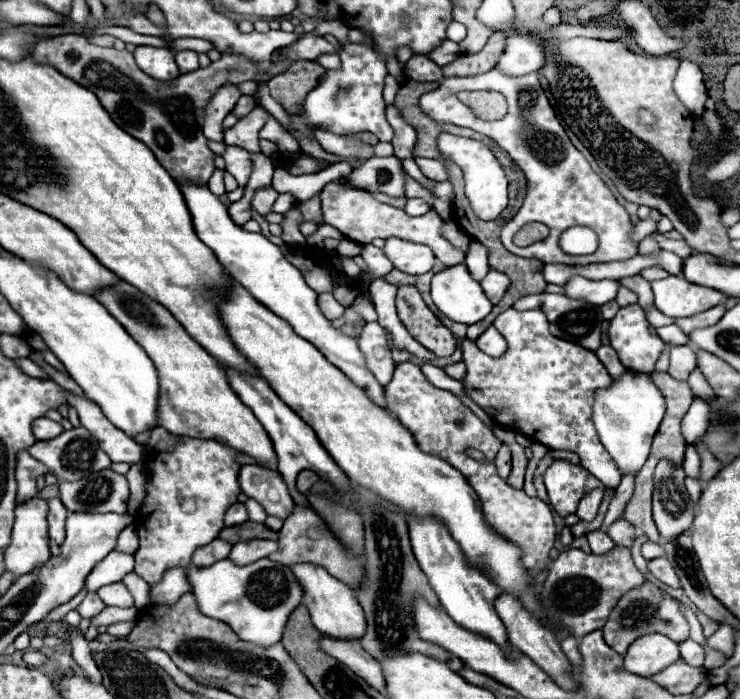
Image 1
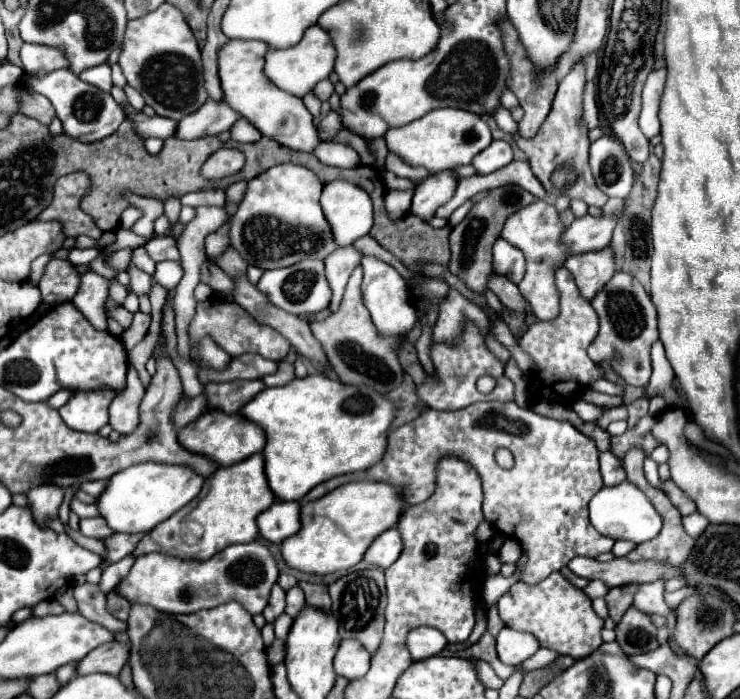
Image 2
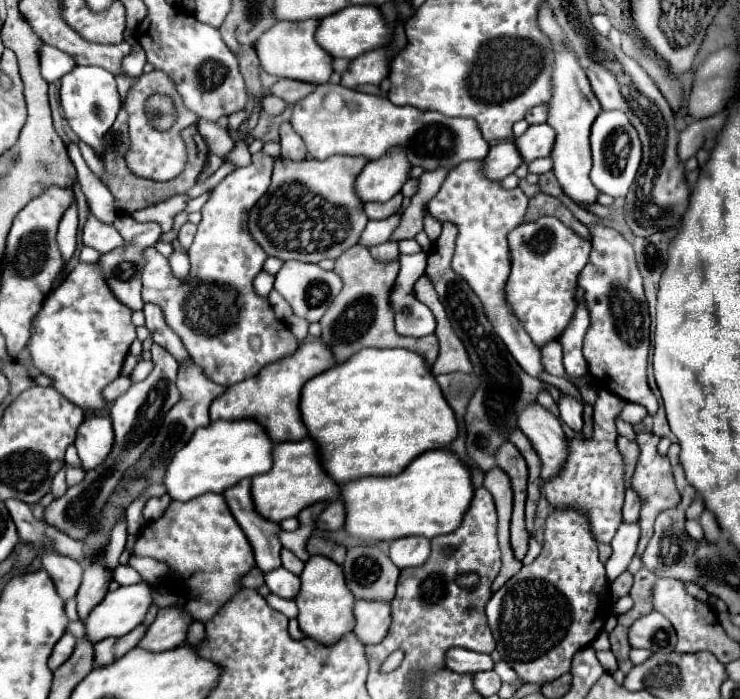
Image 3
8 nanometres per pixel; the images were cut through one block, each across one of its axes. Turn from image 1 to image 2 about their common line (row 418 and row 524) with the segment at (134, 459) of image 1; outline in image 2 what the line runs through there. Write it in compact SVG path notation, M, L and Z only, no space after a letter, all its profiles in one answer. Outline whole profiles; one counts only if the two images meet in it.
M84 518L84 520L80 520L80 532L84 536L98 538L98 540L104 540L104 538L112 536L112 528L108 528L106 520L102 520L102 518Z

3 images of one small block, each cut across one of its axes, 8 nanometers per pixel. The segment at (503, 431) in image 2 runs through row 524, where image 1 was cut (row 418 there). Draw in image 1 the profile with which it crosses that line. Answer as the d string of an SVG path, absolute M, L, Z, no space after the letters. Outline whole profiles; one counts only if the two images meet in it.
M508 308L502 312L494 324L492 324L508 342L508 350L500 358L490 358L486 356L476 345L475 342L465 338L460 343L460 349L464 364L466 364L466 380L464 388L466 394L496 422L514 430L520 430L530 436L532 442L538 442L554 448L554 450L570 450L580 456L580 464L594 474L606 488L616 488L622 480L614 460L608 456L606 448L602 446L596 428L592 424L592 404L596 390L608 388L612 384L610 374L602 366L602 362L596 358L594 352L588 352L586 348L578 348L578 344L564 342L556 336L550 334L548 330L548 320L540 310L514 310Z

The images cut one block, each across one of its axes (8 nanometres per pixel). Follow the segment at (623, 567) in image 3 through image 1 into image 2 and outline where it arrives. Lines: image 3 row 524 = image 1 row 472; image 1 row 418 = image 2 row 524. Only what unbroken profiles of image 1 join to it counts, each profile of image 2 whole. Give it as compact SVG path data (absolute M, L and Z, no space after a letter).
M622 482L620 486L604 486L590 500L590 522L604 536L612 540L630 540L634 544L656 538L662 528L662 518L652 502L644 496L644 492L640 492L640 488L630 482Z

